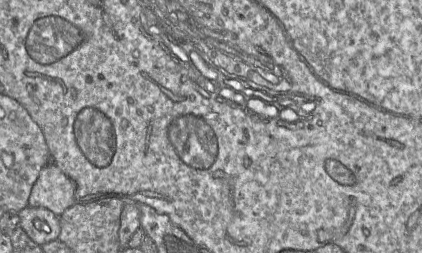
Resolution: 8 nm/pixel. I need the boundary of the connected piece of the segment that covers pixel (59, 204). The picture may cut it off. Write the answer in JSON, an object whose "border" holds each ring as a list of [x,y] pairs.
{"border":[[[50,161],[31,189],[28,206],[45,207],[60,217],[75,202],[75,182]]]}

